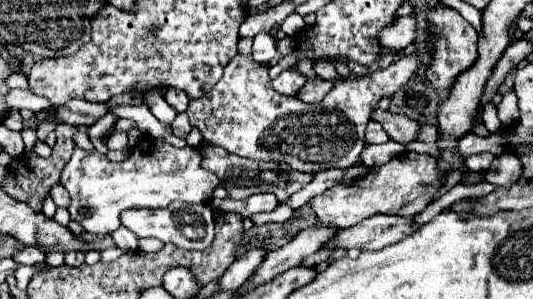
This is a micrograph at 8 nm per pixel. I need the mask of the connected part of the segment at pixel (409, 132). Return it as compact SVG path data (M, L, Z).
M380 108L374 112L372 120L380 122L382 128L388 132L388 136L400 144L410 144L416 140L418 132L420 132L420 122L402 116L402 114L390 114L390 112L382 112Z

